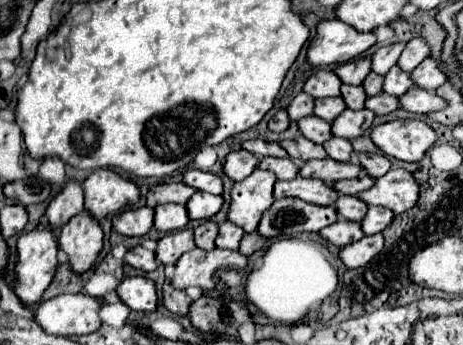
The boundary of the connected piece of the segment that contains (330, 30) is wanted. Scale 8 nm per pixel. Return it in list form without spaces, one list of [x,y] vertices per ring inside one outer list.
[[[323,20],[315,30],[317,34],[307,48],[307,62],[313,68],[349,62],[375,44],[373,34],[355,32],[339,20]]]

